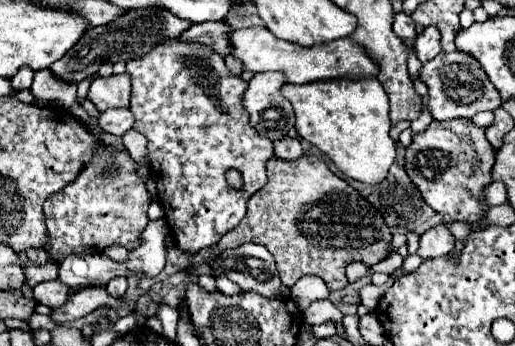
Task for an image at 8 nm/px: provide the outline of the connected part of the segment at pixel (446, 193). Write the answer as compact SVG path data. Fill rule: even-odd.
M450 119L450 121L432 121L426 131L412 137L412 145L406 149L406 169L414 185L424 195L424 201L438 213L444 215L446 225L452 221L468 221L476 225L486 213L488 205L480 199L482 189L492 181L490 171L496 159L496 151L484 135L484 129L472 125L470 119Z

